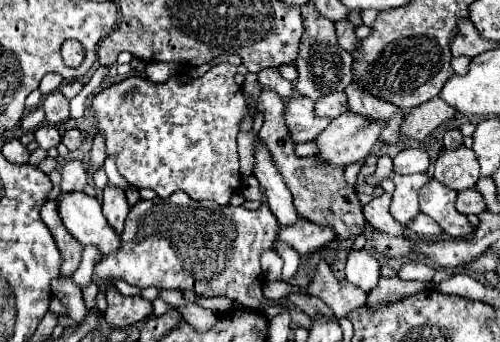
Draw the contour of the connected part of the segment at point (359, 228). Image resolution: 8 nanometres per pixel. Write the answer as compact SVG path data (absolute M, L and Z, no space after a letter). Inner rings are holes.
M264 90L260 94L256 106L258 106L258 110L264 112L264 124L260 128L260 140L268 148L278 172L284 178L284 184L292 192L296 212L302 218L308 218L316 224L326 224L330 228L334 226L334 232L338 234L338 238L352 238L352 236L364 234L368 224L362 216L362 204L356 198L356 190L352 186L348 186L344 180L344 166L326 164L326 168L320 168L314 164L320 164L322 158L318 158L318 156L300 158L294 154L296 144L294 144L290 130L286 126L286 120L284 120L284 100L276 92Z

